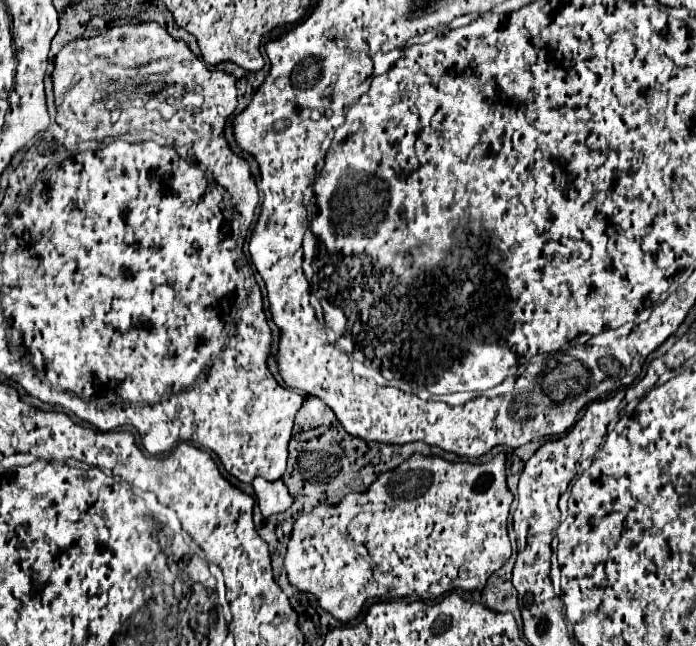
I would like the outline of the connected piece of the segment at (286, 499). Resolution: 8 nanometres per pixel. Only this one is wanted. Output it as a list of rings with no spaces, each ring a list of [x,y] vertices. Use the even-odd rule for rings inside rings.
[[[254,478],[252,488],[264,516],[284,512],[292,504],[292,496],[288,494],[288,488],[282,484],[282,480],[268,482],[264,478]]]

